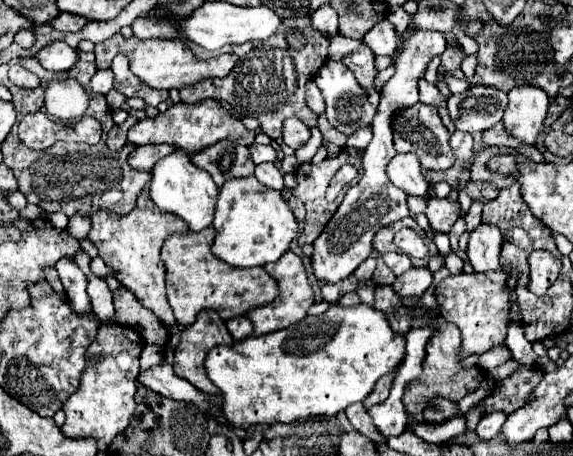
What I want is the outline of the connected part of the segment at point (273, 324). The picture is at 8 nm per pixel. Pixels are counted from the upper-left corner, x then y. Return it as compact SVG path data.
M286 251L284 257L280 257L280 261L272 263L272 265L266 265L264 269L272 279L276 279L280 293L274 299L274 303L256 307L246 315L246 317L250 317L256 335L266 335L266 333L272 333L272 331L280 331L280 329L286 329L286 327L302 321L306 317L306 311L310 309L310 305L314 303L314 293L310 289L302 259L298 255L294 255L292 251Z

